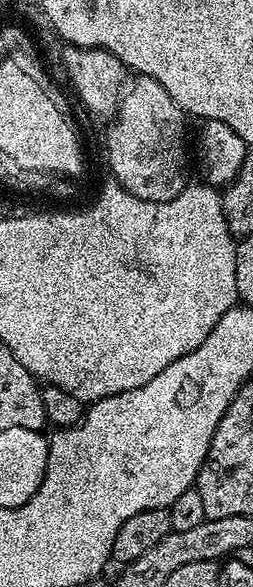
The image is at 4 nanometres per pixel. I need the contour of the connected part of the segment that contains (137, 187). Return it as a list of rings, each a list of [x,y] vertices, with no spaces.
[[[137,76],[135,80],[127,86],[122,98],[122,104],[115,116],[111,118],[110,124],[112,124],[112,126],[108,129],[108,165],[112,168],[111,176],[123,189],[130,191],[130,195],[134,195],[138,199],[146,199],[147,201],[169,201],[177,197],[177,195],[190,184],[190,177],[188,177],[188,141],[184,138],[184,120],[186,120],[186,114],[184,110],[180,108],[180,104],[173,99],[170,91],[166,91],[166,87],[162,87],[162,83],[158,83],[153,77]]]

